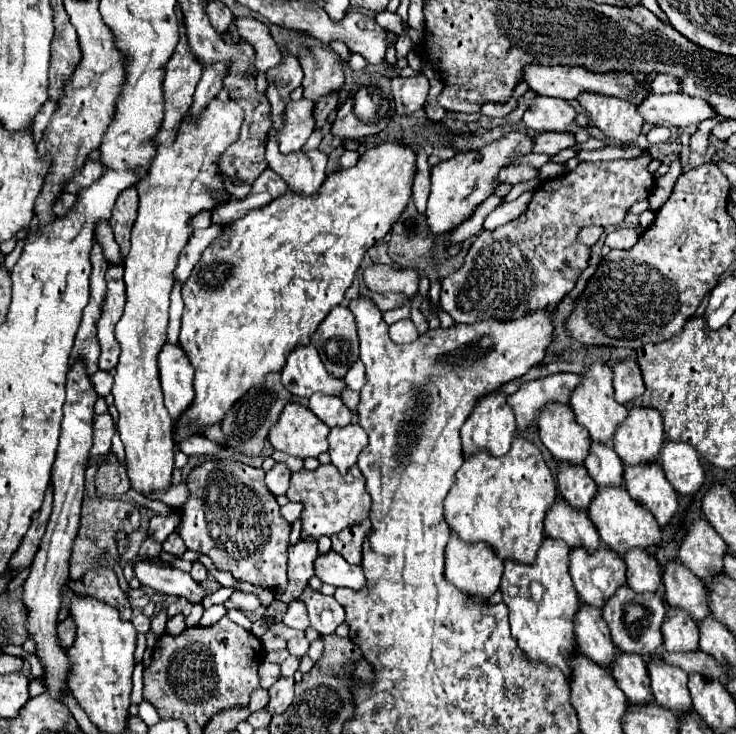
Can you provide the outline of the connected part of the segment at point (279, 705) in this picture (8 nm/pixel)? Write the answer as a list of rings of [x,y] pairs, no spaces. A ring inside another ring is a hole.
[[[279,678],[271,688],[269,688],[269,702],[265,706],[267,712],[273,716],[283,714],[291,702],[293,702],[293,678]]]

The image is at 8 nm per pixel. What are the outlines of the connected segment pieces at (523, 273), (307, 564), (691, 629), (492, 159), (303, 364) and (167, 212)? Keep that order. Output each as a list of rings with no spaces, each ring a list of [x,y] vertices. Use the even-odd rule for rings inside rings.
[[[643,152],[641,156],[627,160],[579,162],[573,172],[541,182],[527,210],[519,218],[495,230],[483,230],[477,236],[465,256],[463,266],[441,282],[441,308],[459,324],[475,324],[479,320],[517,320],[525,314],[545,310],[551,304],[555,306],[557,302],[561,302],[561,298],[575,286],[577,276],[587,266],[587,260],[591,256],[589,248],[577,242],[577,232],[581,230],[581,226],[589,224],[621,224],[633,202],[647,200],[655,186],[655,178],[647,170],[651,160],[653,156],[649,152]]]
[[[301,538],[297,544],[289,546],[289,572],[287,572],[289,584],[275,592],[277,600],[289,604],[299,598],[301,590],[313,576],[313,562],[317,560],[317,556],[319,556],[317,540],[313,542],[313,538]]]
[[[669,606],[667,608],[667,618],[661,626],[661,632],[663,632],[663,638],[665,638],[663,646],[665,646],[667,652],[695,652],[695,650],[699,650],[699,626],[683,610],[673,610]]]
[[[511,132],[503,136],[501,140],[493,142],[491,146],[485,146],[477,152],[465,152],[455,154],[451,160],[439,162],[431,168],[431,194],[427,202],[427,224],[433,234],[445,234],[455,230],[461,222],[471,218],[475,208],[487,200],[495,186],[497,186],[497,174],[499,168],[511,164],[511,156],[515,152],[529,154],[531,152],[531,138],[521,132]]]
[[[311,344],[301,346],[301,350],[289,354],[287,364],[281,370],[281,382],[291,394],[301,398],[309,398],[315,392],[341,396],[345,388],[343,378],[327,372],[319,358],[319,352]]]
[[[209,102],[205,108],[205,114],[197,118],[185,116],[181,122],[181,128],[175,136],[175,142],[165,148],[159,146],[157,154],[149,166],[149,178],[143,178],[135,184],[139,192],[139,216],[133,224],[131,232],[131,250],[123,262],[125,266],[125,286],[127,286],[127,304],[123,310],[121,320],[115,326],[115,338],[121,346],[115,384],[113,384],[113,398],[115,408],[119,412],[119,436],[125,444],[125,466],[127,476],[131,482],[131,488],[141,492],[143,496],[151,496],[161,490],[171,488],[173,480],[173,456],[175,456],[175,440],[171,436],[173,432],[173,418],[169,416],[167,408],[163,406],[163,392],[159,384],[159,372],[157,372],[157,354],[161,346],[167,340],[167,322],[169,322],[169,294],[173,288],[173,270],[177,266],[177,256],[187,244],[191,236],[189,222],[191,218],[201,210],[213,210],[217,206],[217,200],[211,196],[211,190],[225,190],[223,180],[219,176],[217,166],[217,154],[221,154],[231,142],[237,140],[239,128],[243,122],[243,110],[235,102]]]

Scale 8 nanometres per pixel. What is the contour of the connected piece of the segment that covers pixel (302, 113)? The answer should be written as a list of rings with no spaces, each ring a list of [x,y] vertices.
[[[301,98],[299,102],[289,102],[283,112],[283,124],[275,136],[281,154],[301,150],[311,132],[313,132],[313,104],[305,98]]]

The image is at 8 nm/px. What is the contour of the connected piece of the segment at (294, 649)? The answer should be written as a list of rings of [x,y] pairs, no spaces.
[[[295,636],[287,642],[287,650],[293,654],[293,656],[307,656],[309,652],[309,640],[305,636]]]

